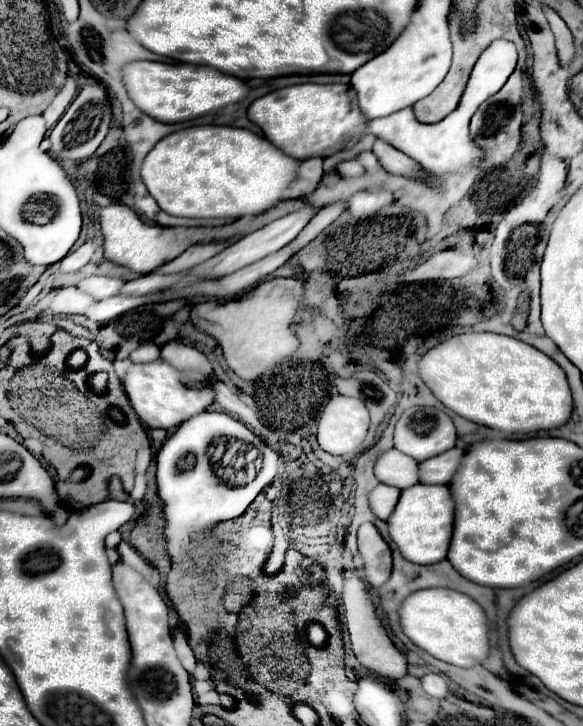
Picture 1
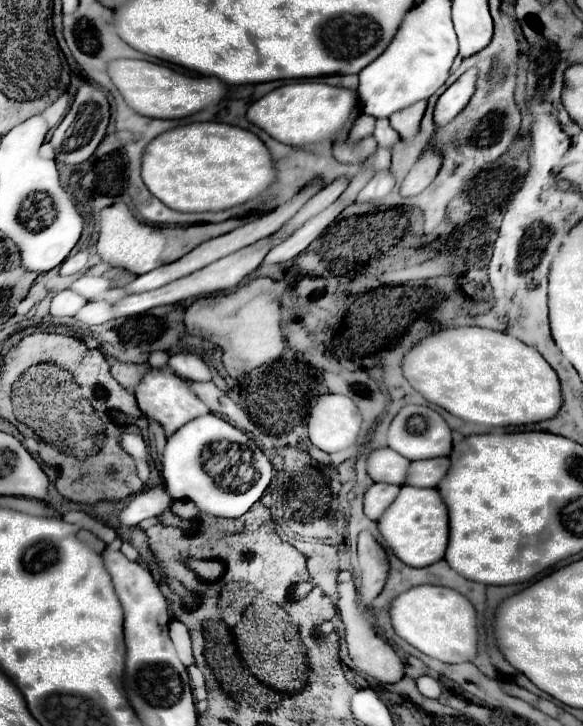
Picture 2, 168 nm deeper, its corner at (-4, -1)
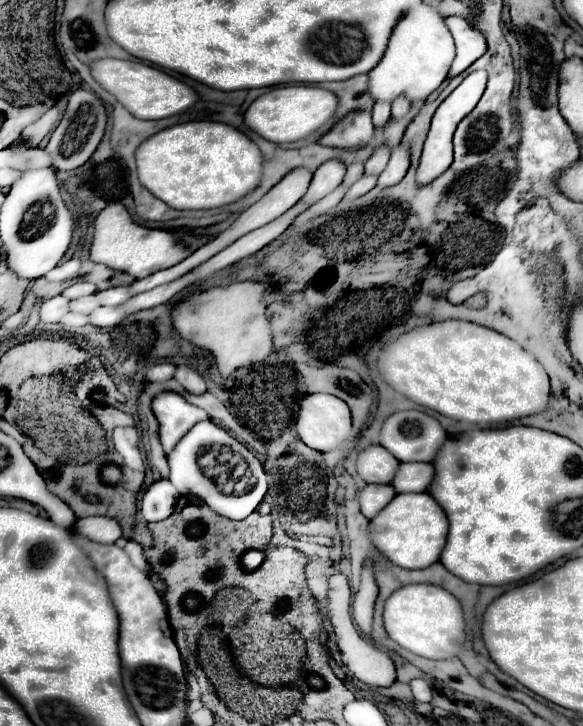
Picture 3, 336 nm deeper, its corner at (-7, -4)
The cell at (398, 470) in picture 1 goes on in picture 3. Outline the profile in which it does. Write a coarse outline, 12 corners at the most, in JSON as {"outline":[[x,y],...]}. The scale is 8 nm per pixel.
{"outline":[[384,448],[358,454],[368,484],[390,484],[400,462]]}

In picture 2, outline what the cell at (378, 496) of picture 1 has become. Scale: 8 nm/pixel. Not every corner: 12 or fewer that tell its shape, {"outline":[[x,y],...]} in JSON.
{"outline":[[373,483],[365,491],[365,515],[373,521],[397,497],[399,487]]}

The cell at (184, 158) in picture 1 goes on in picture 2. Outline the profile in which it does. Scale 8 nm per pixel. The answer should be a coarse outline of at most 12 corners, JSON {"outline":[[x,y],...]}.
{"outline":[[211,121],[145,147],[141,177],[175,211],[265,191],[257,135]]}

